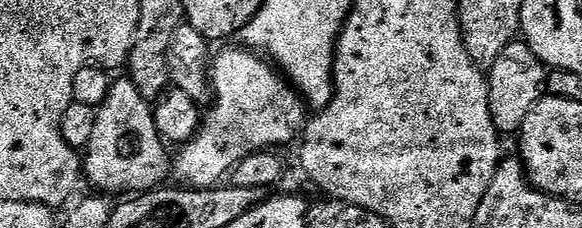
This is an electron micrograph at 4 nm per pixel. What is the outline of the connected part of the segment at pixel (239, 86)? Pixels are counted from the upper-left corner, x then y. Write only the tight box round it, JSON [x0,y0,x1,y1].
[177,46,306,187]

